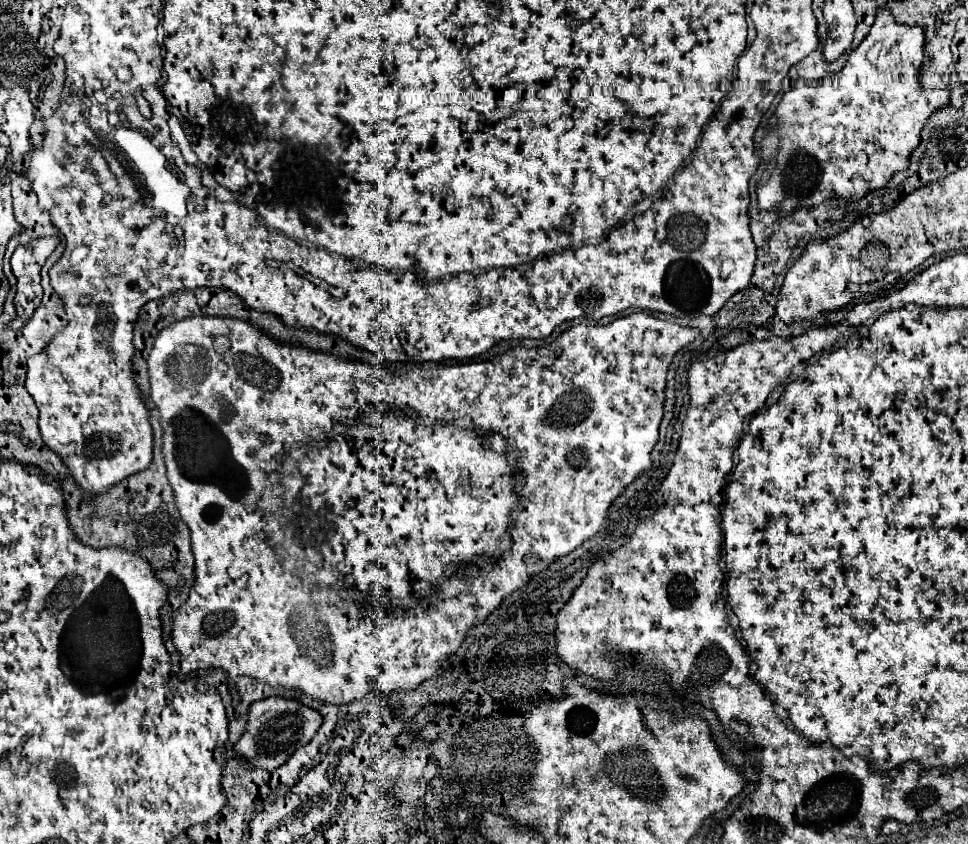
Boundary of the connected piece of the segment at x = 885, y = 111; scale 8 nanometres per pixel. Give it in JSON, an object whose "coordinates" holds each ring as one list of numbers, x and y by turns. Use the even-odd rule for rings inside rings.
{"coordinates":[[880,8,868,36,850,52,846,66,840,72,826,74,814,84,800,82,796,88,788,90,768,124,768,128,778,128,780,136,776,156,778,166,766,182,758,184,758,206,762,210,776,210,786,218,798,208,814,208,832,198,854,202,864,198,868,192,886,188,896,172,908,168,910,154,920,144,928,118,950,106,950,88,922,88,920,70,924,66,924,58,924,28,898,24,890,10]]}

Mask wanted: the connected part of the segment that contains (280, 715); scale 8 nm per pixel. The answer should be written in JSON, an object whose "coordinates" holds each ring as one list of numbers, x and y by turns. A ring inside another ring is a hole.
{"coordinates":[[282,696,262,698,250,706,248,728,244,736,236,742,234,750,240,756,244,756,252,766,274,770,280,764,284,764,292,756,292,752,306,746,318,732,320,724,322,724,322,716,314,708,302,704,300,700,282,698]]}

